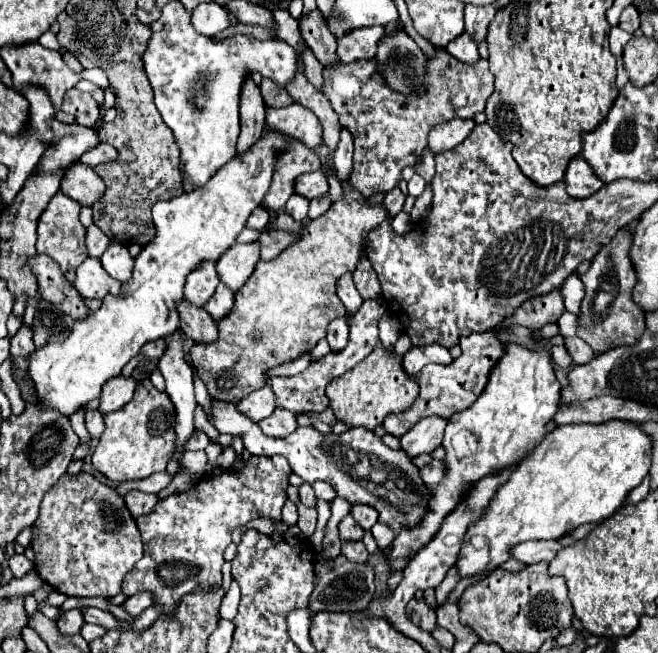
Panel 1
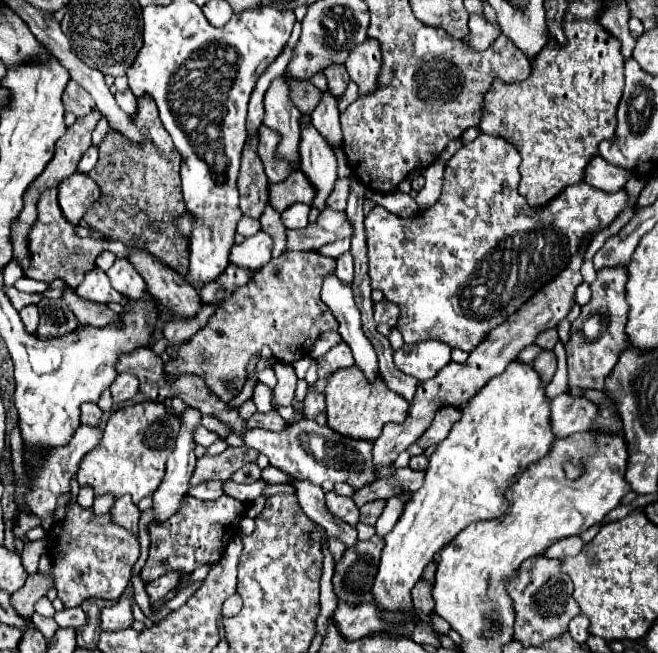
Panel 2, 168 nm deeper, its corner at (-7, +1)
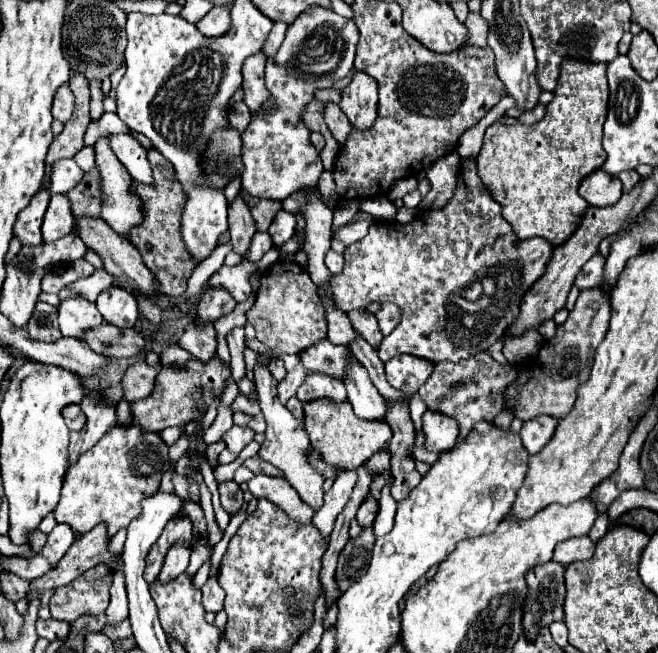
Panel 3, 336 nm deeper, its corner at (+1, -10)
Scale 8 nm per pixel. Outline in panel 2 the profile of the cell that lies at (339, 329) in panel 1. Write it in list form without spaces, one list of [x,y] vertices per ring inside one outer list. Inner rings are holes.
[[[342,341],[338,343],[336,347],[332,347],[326,355],[318,357],[318,377],[326,377],[342,367],[352,367],[354,365],[354,359],[352,359],[352,353],[350,353],[350,347]]]

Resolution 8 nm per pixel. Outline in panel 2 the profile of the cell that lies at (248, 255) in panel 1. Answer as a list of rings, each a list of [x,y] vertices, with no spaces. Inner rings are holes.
[[[258,231],[244,243],[232,247],[230,261],[244,269],[258,271],[270,261],[270,253],[272,253],[272,237],[264,231]]]

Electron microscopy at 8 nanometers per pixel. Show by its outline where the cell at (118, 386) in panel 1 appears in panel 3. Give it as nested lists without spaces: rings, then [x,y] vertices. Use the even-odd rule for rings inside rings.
[[[144,362],[132,364],[132,366],[126,370],[124,378],[122,378],[124,398],[126,398],[128,402],[134,402],[134,400],[138,400],[138,398],[148,396],[148,394],[152,392],[152,388],[154,388],[154,380],[156,380],[158,372],[160,372],[160,364],[154,366],[154,368],[148,366],[148,364],[144,364]]]

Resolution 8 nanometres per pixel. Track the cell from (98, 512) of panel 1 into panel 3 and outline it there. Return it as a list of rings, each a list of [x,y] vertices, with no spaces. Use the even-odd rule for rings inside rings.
[[[98,564],[72,580],[66,586],[56,588],[50,598],[50,614],[56,620],[74,622],[84,614],[104,614],[110,602],[110,580],[114,572],[106,564]]]

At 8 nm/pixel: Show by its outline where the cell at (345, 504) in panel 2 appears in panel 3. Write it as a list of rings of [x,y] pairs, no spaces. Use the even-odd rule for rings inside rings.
[[[256,366],[254,368],[254,384],[256,384],[256,394],[258,394],[258,402],[260,402],[262,414],[264,414],[266,424],[268,424],[266,440],[262,442],[262,448],[258,452],[260,458],[264,458],[266,462],[270,462],[276,468],[280,468],[284,472],[284,478],[294,486],[294,490],[302,496],[302,500],[306,504],[310,504],[314,510],[318,510],[324,504],[324,500],[322,500],[322,496],[324,496],[324,492],[322,492],[324,478],[308,464],[306,452],[308,452],[310,440],[306,436],[306,430],[292,416],[292,412],[278,402],[278,396],[276,396],[276,384],[278,382],[272,378],[268,368],[264,368],[264,366]]]

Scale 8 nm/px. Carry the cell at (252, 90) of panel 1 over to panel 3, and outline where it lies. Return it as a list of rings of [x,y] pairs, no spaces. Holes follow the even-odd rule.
[[[242,194],[236,196],[236,200],[230,204],[228,210],[228,224],[230,224],[230,238],[234,244],[234,252],[238,252],[242,258],[248,252],[250,240],[256,234],[256,224],[250,212],[248,202],[242,198]]]

